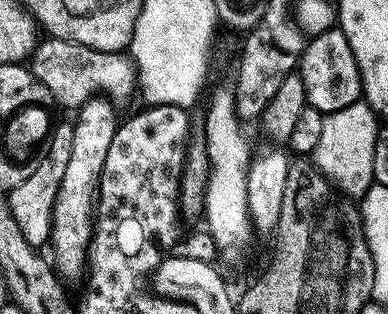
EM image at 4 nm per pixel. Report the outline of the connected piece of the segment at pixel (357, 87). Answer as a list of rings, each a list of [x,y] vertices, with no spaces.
[[[337,27],[314,34],[304,44],[297,72],[305,83],[307,103],[317,111],[326,115],[350,105],[360,104],[363,97],[363,80],[359,74],[357,59],[353,59],[353,47],[349,47],[349,39],[345,39],[345,35]]]

